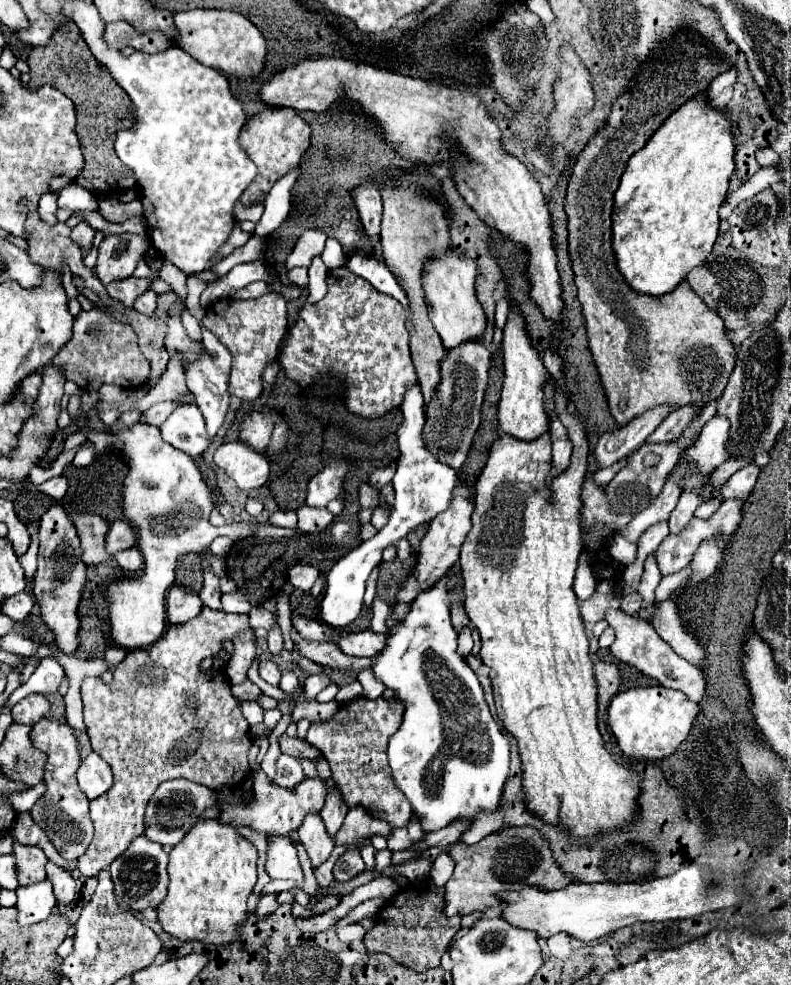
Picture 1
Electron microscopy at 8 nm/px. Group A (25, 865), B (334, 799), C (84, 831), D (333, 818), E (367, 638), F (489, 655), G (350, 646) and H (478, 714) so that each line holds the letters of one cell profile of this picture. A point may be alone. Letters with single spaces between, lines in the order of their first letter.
A
B D
C
E G
F
H

